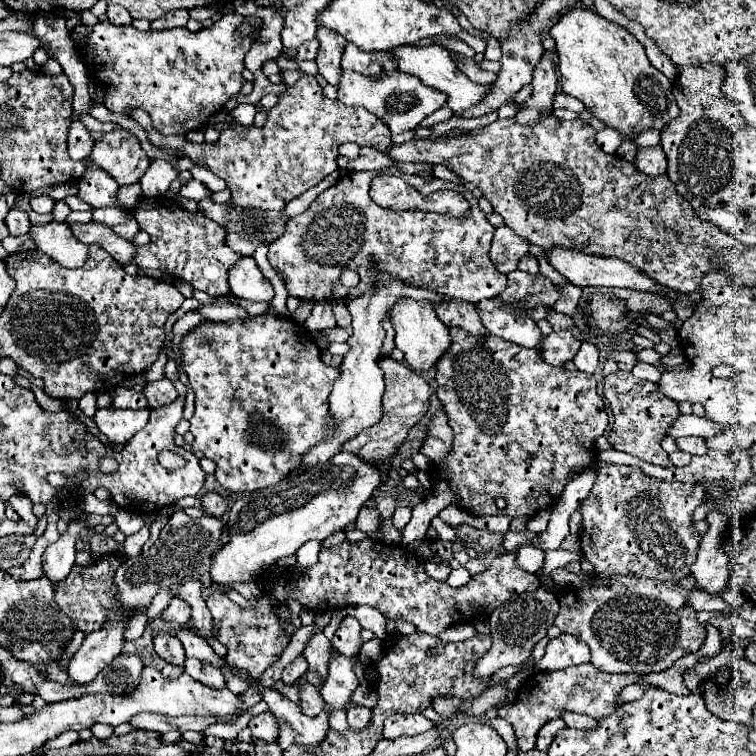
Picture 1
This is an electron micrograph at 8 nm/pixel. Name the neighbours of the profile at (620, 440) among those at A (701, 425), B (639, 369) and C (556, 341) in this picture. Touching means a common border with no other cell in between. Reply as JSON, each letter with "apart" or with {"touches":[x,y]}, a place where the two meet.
{"A":{"touches":[671,423]},"B":{"touches":[642,379]},"C":"apart"}

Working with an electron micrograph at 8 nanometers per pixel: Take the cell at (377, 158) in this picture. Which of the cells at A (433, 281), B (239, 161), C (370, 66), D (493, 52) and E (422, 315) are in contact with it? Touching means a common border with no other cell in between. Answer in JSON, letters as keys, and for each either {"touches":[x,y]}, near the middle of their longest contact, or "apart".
{"A":{"touches":[363,170]},"B":{"touches":[373,148]},"C":"apart","D":"apart","E":"apart"}

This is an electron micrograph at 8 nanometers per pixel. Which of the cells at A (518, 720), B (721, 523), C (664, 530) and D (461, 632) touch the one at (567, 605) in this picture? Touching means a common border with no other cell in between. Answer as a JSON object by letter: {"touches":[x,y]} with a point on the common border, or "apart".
{"A":{"touches":[615,673]},"B":{"touches":[694,580]},"C":{"touches":[651,577]},"D":"apart"}

